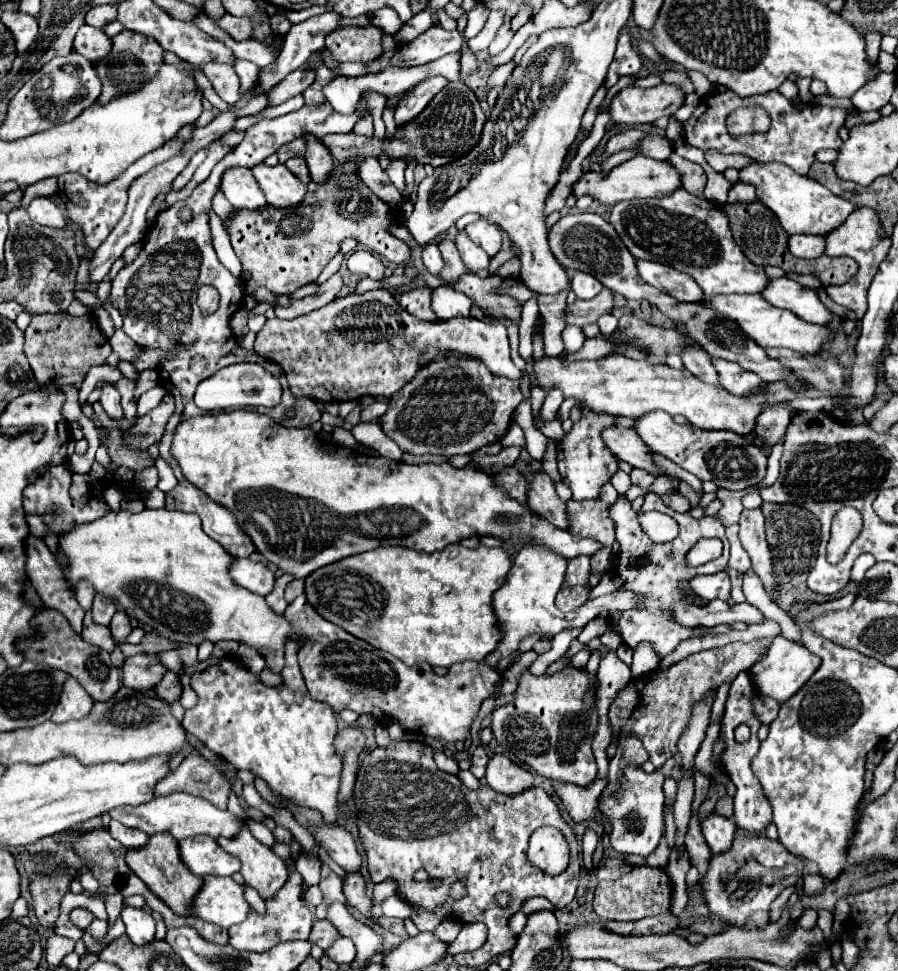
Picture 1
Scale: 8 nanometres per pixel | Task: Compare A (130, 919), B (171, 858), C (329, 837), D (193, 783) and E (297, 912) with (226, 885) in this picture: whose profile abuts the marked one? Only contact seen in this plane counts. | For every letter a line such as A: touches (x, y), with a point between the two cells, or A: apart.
A: apart
B: touches (195, 897)
C: apart
D: apart
E: touches (241, 921)

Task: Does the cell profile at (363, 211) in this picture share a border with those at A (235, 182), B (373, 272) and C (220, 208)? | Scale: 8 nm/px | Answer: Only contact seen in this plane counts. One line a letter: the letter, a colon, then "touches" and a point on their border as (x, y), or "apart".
A: touches (253, 210)
B: touches (375, 254)
C: touches (230, 217)

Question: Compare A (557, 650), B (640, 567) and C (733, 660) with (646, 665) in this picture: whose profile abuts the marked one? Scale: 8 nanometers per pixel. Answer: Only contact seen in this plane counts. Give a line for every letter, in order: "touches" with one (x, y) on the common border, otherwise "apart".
A: apart
B: touches (652, 645)
C: touches (645, 676)

